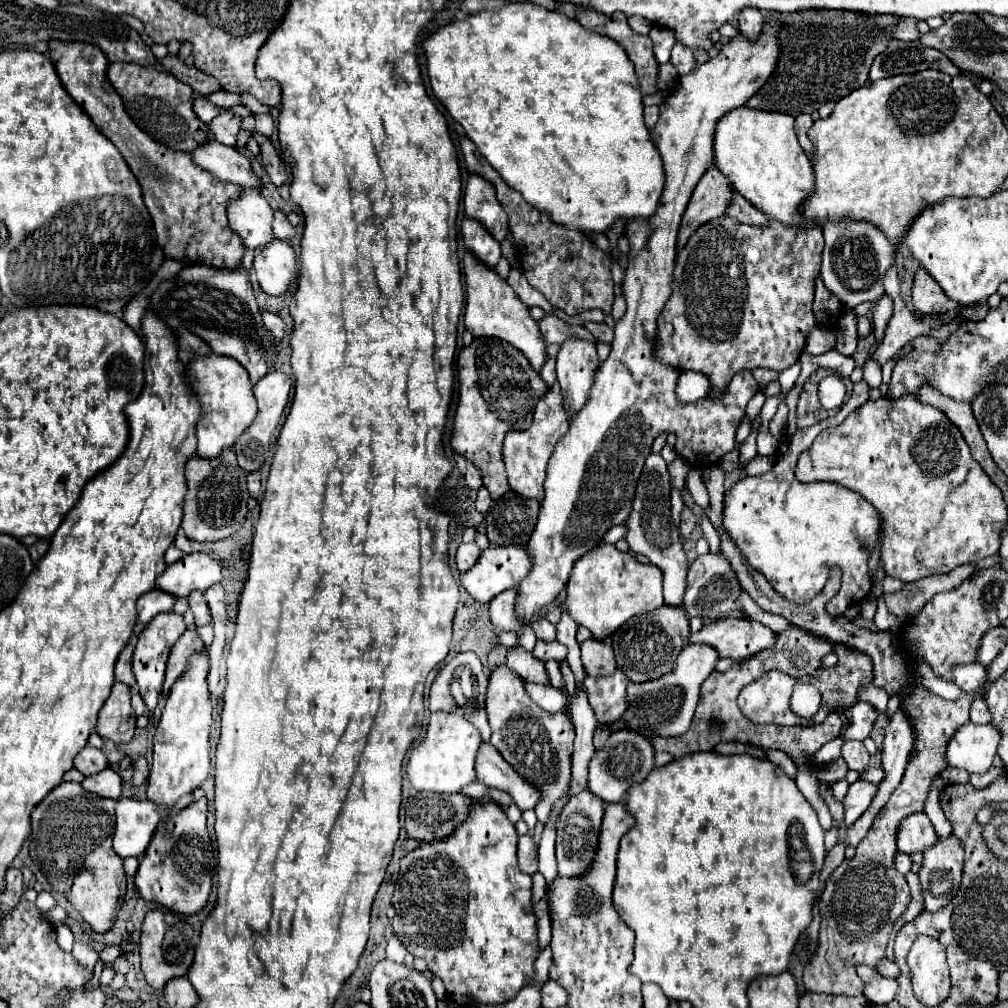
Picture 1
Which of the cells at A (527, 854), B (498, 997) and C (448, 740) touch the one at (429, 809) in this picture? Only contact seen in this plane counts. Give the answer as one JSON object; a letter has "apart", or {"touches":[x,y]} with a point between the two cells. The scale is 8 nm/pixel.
{"A":"apart","B":{"touches":[452,830]},"C":{"touches":[436,791]}}

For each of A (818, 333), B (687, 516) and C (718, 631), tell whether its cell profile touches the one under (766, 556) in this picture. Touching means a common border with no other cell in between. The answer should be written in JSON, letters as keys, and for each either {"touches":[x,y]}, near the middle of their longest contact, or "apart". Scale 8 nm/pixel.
{"A":{"touches":[818,354]},"B":"apart","C":"apart"}

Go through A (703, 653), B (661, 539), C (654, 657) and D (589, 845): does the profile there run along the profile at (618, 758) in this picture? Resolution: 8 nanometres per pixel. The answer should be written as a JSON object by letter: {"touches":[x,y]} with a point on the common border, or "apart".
{"A":{"touches":[636,733]},"B":"apart","C":"apart","D":{"touches":[596,795]}}

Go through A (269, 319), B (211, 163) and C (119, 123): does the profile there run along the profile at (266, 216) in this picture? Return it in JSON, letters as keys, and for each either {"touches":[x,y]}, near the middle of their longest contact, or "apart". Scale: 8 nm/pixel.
{"A":"apart","B":{"touches":[251,188]},"C":{"touches":[228,220]}}

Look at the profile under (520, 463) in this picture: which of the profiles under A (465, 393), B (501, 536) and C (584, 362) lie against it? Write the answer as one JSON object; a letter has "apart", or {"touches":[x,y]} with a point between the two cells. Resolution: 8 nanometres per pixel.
{"A":{"touches":[517,430]},"B":{"touches":[524,495]},"C":{"touches":[563,398]}}

